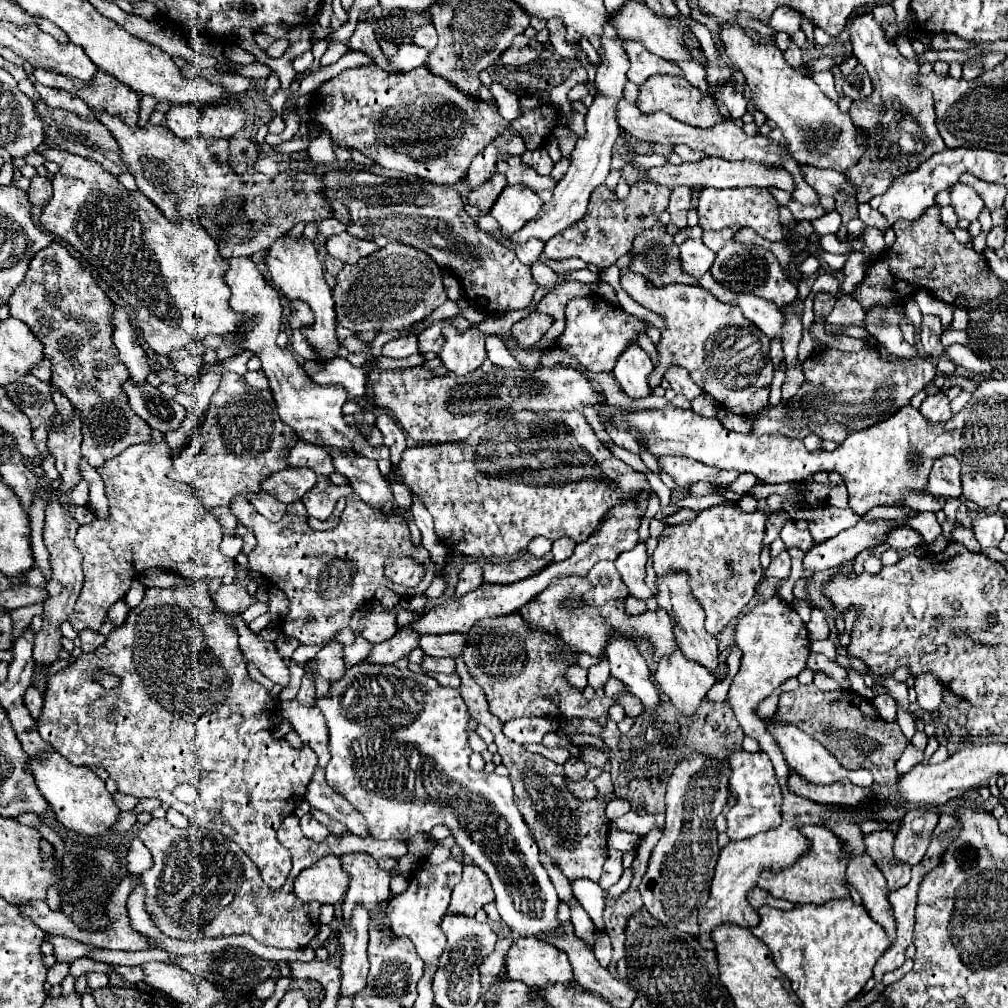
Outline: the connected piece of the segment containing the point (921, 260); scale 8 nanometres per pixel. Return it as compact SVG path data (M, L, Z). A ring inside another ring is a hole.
M931 205L923 217L915 221L899 219L893 225L897 241L891 249L885 249L885 255L873 263L871 271L867 269L865 279L853 291L853 297L867 309L875 303L889 303L889 301L905 301L917 291L919 287L929 289L941 301L961 307L961 309L975 309L981 301L995 299L1003 291L1003 281L989 269L983 253L975 253L971 245L961 245L955 241L953 231L947 229L939 215L941 207Z

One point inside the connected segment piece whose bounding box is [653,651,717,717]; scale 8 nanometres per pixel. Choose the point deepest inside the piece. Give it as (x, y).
(686, 683)

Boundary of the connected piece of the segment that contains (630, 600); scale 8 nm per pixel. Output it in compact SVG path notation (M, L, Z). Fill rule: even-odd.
M627 597L625 599L625 613L627 615L637 615L637 613L643 613L647 607L645 607L645 601L637 601L637 597Z

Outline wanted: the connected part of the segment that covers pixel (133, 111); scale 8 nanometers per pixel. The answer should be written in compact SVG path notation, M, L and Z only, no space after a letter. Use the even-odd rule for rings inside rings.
M37 69L37 81L47 87L69 91L73 97L83 99L93 111L123 117L131 127L135 127L139 119L139 95L133 89L127 89L127 85L123 85L121 81L115 81L115 77L103 73L101 69L91 83L83 83L73 77L51 73L45 69Z

